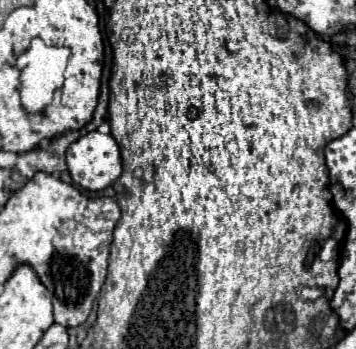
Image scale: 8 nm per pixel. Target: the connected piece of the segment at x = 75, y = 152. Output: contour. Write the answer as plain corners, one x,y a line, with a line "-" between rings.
90,131
66,149
66,165
80,187
100,191
122,173
120,147
112,135

